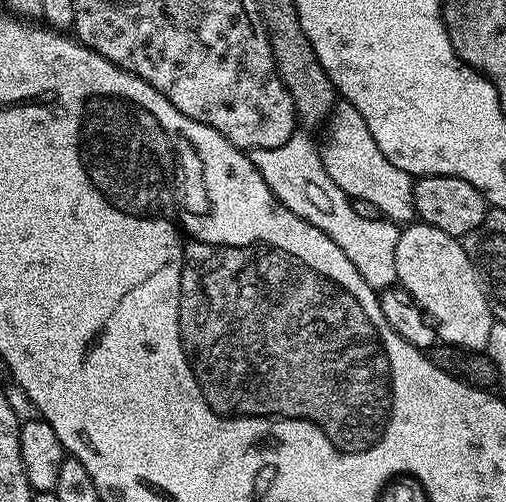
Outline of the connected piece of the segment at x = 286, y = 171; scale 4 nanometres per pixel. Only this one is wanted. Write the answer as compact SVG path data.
M296 130L281 146L272 148L253 148L249 155L253 166L265 178L265 186L273 190L273 194L293 214L308 220L317 230L329 234L341 250L345 250L345 258L357 266L357 274L365 278L369 287L376 290L390 288L396 283L397 274L397 242L401 231L400 225L386 218L374 220L361 218L357 210L353 210L352 198L338 188L336 182L329 178L323 165L320 149L303 130Z

